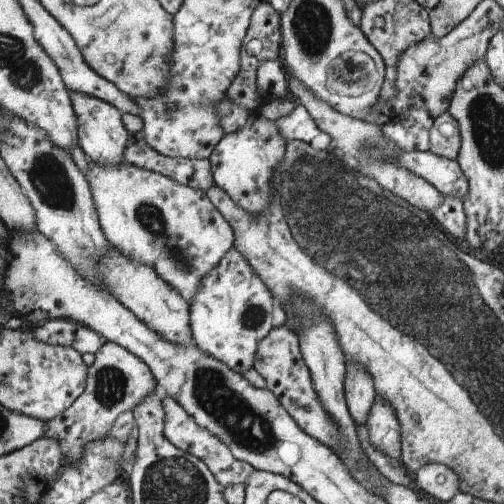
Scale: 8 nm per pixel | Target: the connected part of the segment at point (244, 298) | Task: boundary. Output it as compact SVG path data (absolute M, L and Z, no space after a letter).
M233 246L220 264L208 276L204 276L200 292L191 300L194 344L243 376L243 372L254 368L258 348L271 331L272 304L272 294L264 281L251 267L247 257Z

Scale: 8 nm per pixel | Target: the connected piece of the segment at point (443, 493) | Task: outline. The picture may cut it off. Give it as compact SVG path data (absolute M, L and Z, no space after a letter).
M426 463L415 474L418 488L440 503L447 503L459 492L458 476L445 464Z

